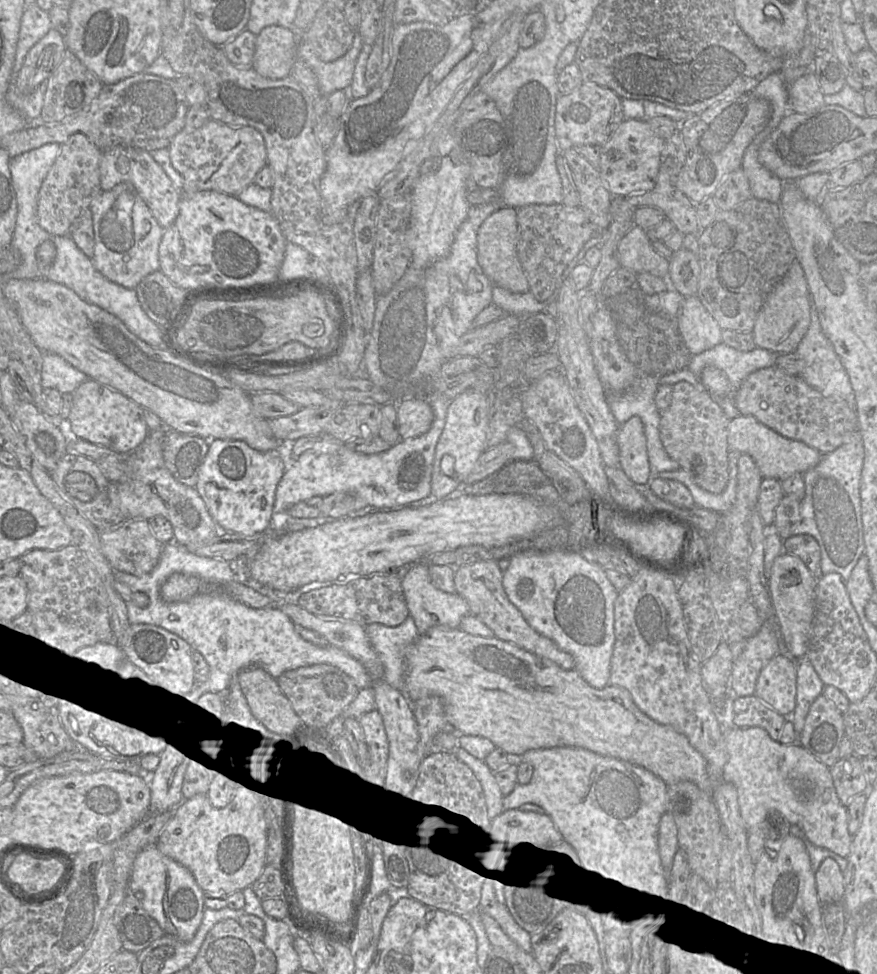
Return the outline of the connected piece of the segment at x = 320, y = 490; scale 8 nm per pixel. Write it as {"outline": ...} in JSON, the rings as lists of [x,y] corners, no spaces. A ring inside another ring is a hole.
{"outline":[[[432,393],[424,398],[434,414],[430,430],[421,436],[400,440],[385,452],[360,454],[350,449],[346,443],[321,435],[320,441],[300,455],[281,478],[275,493],[274,514],[287,514],[287,510],[299,502],[338,492],[354,494],[365,502],[365,507],[393,511],[405,509],[409,504],[428,497],[431,494],[435,450],[452,400]]]}

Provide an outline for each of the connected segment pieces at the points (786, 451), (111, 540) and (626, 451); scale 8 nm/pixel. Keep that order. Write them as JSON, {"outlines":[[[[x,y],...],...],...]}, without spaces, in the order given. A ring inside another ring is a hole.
{"outlines":[[[[738,415],[730,420],[728,434],[729,450],[748,453],[756,462],[763,478],[783,480],[795,473],[803,474],[816,466],[822,453],[806,443],[787,438],[751,415]]],[[[129,519],[110,531],[100,531],[101,550],[114,571],[134,576],[151,572],[158,564],[164,544],[158,541],[149,527],[148,520]]],[[[633,416],[617,433],[620,468],[635,484],[646,484],[650,475],[646,435],[640,417]]]]}

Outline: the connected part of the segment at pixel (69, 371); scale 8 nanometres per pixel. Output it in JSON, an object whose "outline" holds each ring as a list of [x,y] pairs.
{"outline":[[[44,353],[41,386],[53,388],[61,394],[73,393],[77,387],[89,379],[59,355]]]}

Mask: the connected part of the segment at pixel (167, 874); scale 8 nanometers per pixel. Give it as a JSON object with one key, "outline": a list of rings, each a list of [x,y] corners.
{"outline":[[[156,844],[144,848],[134,859],[128,890],[157,921],[164,935],[173,936],[181,942],[188,942],[193,938],[205,909],[204,891],[186,867],[162,854]]]}

